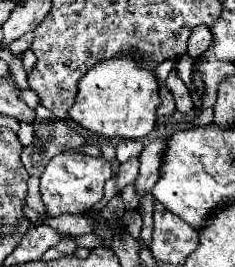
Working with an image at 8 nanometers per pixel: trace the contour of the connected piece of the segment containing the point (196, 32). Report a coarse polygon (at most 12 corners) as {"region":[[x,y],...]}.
{"region":[[199,25],[189,37],[187,53],[201,57],[211,45],[209,27]]}

